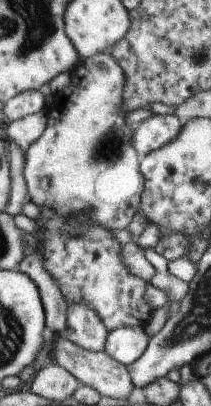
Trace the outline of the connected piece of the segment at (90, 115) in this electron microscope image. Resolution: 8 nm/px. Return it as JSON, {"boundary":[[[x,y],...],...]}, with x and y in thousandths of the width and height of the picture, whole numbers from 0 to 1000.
{"boundary":[[[521,128],[455,131],[436,140],[408,140],[379,148],[327,177],[327,212],[303,229],[265,232],[237,259],[209,268],[218,305],[199,330],[118,369],[109,387],[104,433],[128,463],[128,478],[147,485],[147,495],[180,510],[289,510],[332,515],[327,530],[355,530],[355,515],[336,512],[351,495],[398,495],[422,507],[422,530],[431,539],[469,552],[469,559],[493,559],[502,567],[578,567],[616,552],[630,527],[659,512],[659,488],[678,461],[673,429],[659,421],[659,397],[645,372],[621,357],[621,335],[635,308],[597,310],[583,296],[578,271],[578,219],[588,207],[588,185],[559,155],[521,138]]]}

